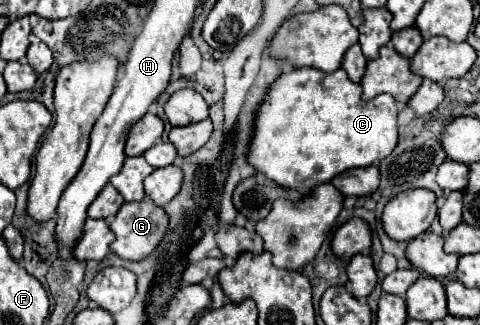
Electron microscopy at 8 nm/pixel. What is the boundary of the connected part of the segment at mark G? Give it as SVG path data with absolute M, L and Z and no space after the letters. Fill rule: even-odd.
M144 198L140 202L124 202L120 212L110 224L110 230L116 234L116 240L112 242L112 252L118 254L120 258L140 262L158 246L158 242L166 232L166 226L168 226L166 212L160 206L152 204L152 200Z

